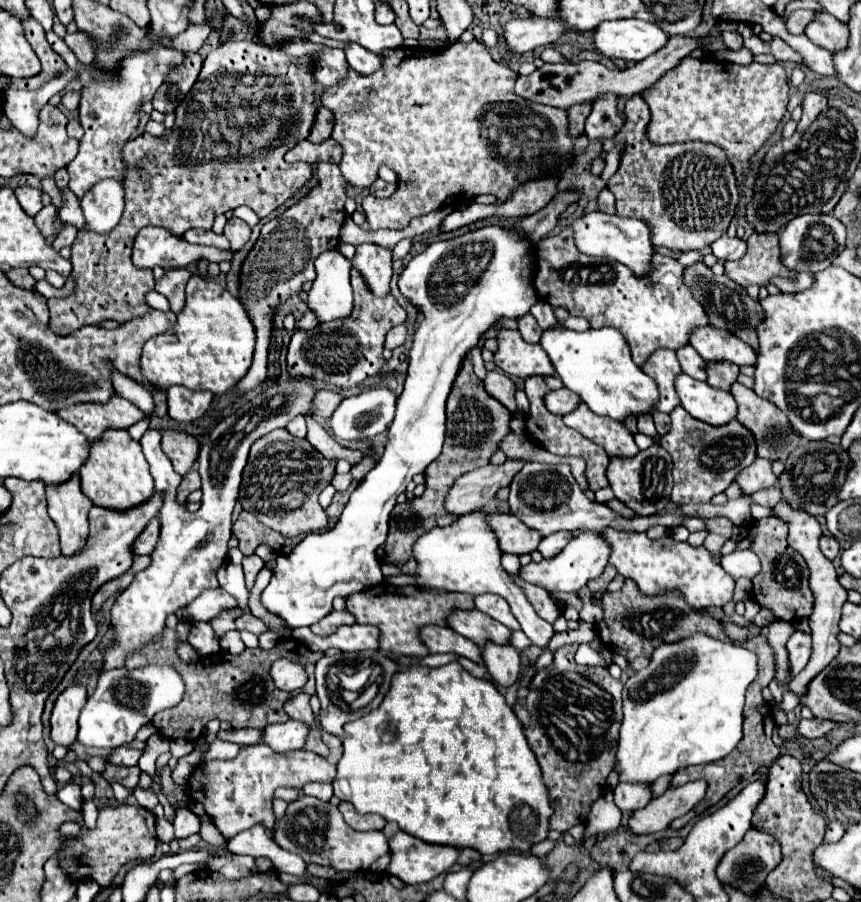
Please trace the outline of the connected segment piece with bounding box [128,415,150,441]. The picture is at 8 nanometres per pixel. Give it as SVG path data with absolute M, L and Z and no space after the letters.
M145 415L144 419L134 424L128 429L128 432L133 440L139 441L145 431L149 428L150 416Z

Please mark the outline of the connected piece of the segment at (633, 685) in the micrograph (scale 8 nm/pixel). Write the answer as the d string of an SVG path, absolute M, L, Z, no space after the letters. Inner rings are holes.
M695 634L687 640L659 646L651 664L631 676L623 686L623 722L621 736L615 754L613 770L621 782L651 784L665 774L675 774L685 766L709 764L725 758L737 748L743 738L743 702L745 690L757 676L757 656L735 642L719 642L705 634ZM685 658L687 670L679 670L679 660ZM647 684L657 684L655 692L649 692Z

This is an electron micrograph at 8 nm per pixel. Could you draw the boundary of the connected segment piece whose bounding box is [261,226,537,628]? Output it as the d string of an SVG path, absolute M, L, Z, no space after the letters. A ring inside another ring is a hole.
M485 226L463 236L433 242L425 252L417 254L403 274L399 276L399 290L405 298L413 300L423 314L423 320L417 324L413 336L413 348L409 352L409 370L401 396L397 398L395 420L389 428L389 440L381 460L375 468L361 480L361 484L353 490L339 522L333 530L323 534L307 534L291 554L279 556L277 566L273 570L273 578L269 586L261 592L261 604L271 612L281 616L289 628L313 626L323 616L331 612L331 602L337 596L349 596L353 592L369 590L385 580L381 566L377 562L377 548L387 538L389 514L395 506L395 498L405 492L405 486L411 478L423 472L439 454L445 440L445 400L449 396L451 384L457 376L457 370L469 354L469 350L479 342L481 334L487 332L493 324L497 324L499 316L519 318L529 312L529 308L537 302L537 292L533 288L533 272L535 272L535 254L533 246L501 226Z

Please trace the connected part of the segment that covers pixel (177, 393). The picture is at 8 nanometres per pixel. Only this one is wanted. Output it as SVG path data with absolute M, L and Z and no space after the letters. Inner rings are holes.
M171 386L167 390L167 404L169 404L169 416L175 422L193 422L201 418L213 400L213 394L209 392L193 392L183 386Z

